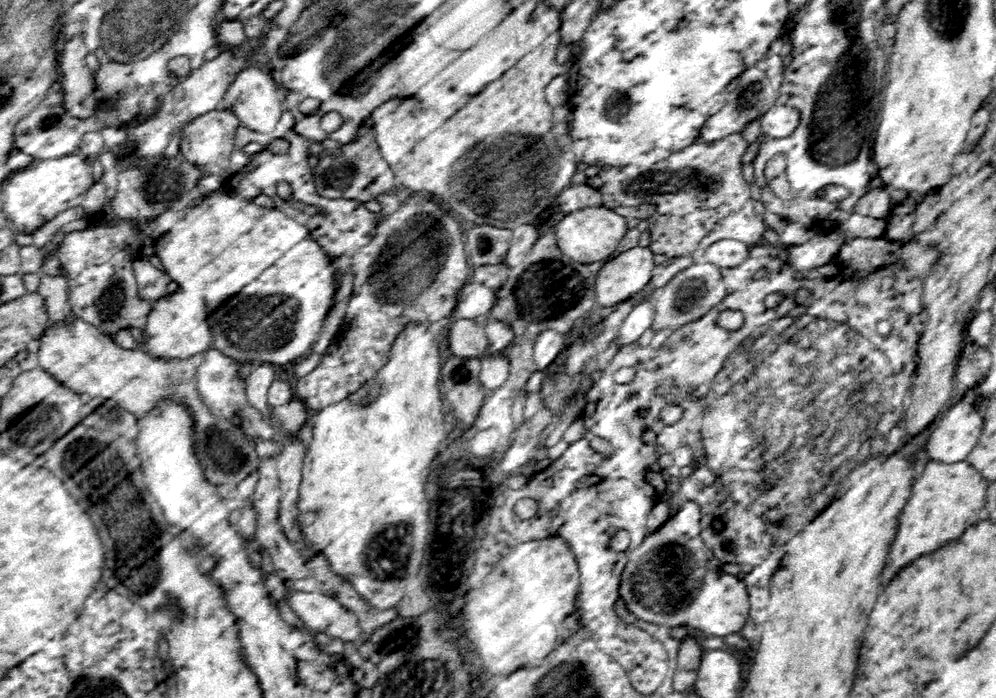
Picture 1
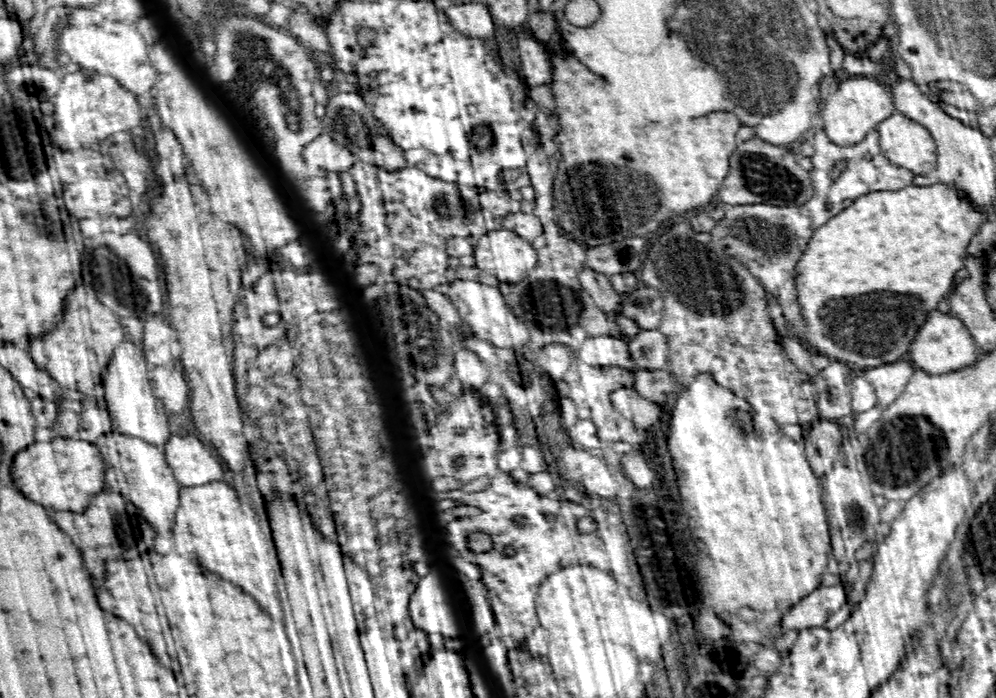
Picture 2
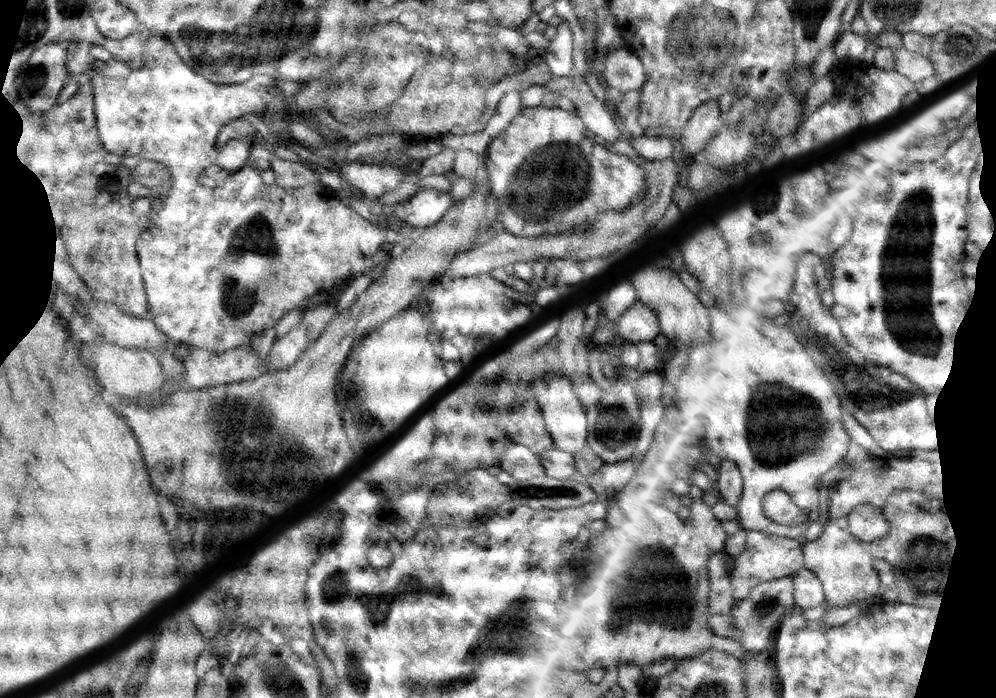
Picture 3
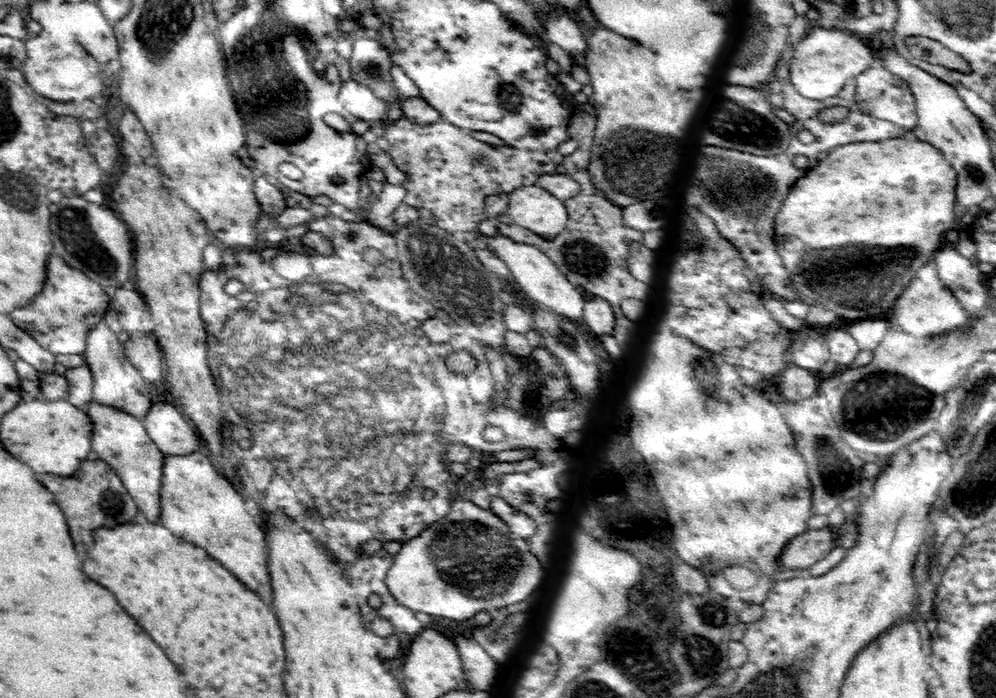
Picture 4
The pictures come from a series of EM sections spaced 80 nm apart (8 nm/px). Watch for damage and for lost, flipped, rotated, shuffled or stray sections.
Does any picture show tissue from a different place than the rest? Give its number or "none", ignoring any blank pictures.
3

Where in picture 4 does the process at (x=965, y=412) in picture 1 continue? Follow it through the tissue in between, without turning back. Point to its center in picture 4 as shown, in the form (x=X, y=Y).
(x=171, y=433)

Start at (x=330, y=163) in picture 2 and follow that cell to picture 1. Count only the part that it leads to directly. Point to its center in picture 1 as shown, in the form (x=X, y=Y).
(x=782, y=121)

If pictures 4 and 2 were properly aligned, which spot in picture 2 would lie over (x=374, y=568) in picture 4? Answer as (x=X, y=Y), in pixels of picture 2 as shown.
(x=402, y=592)

